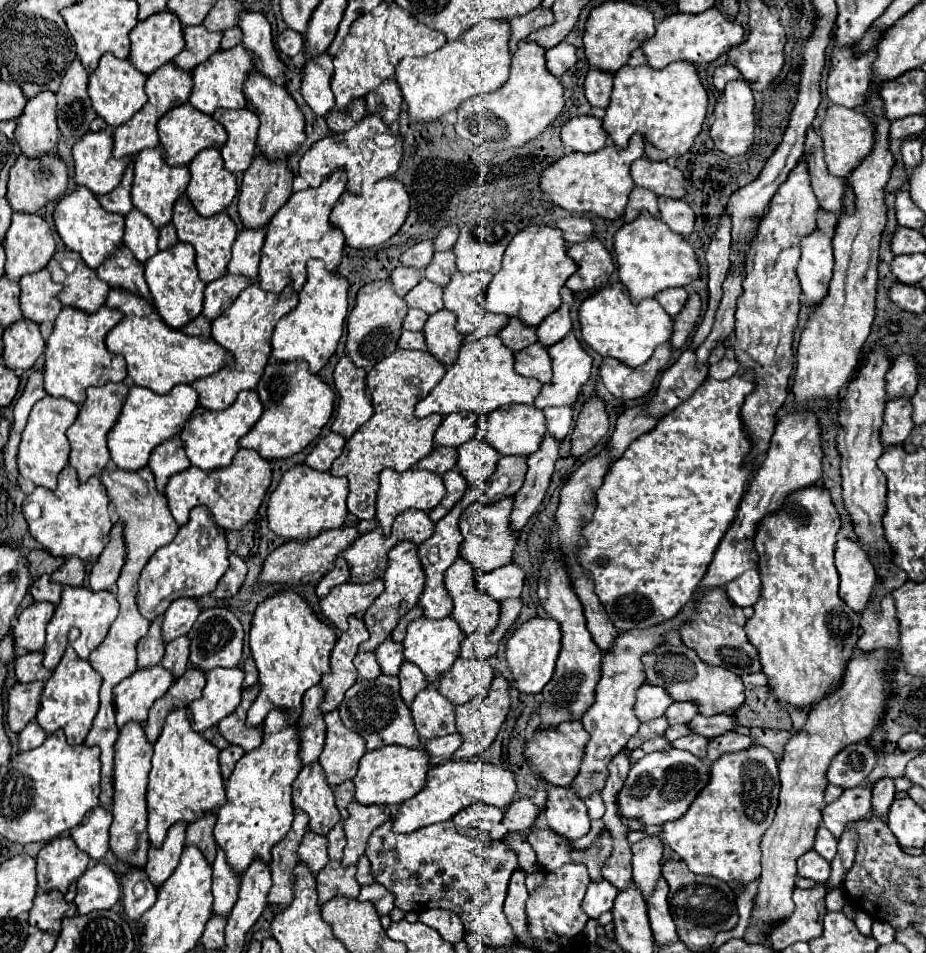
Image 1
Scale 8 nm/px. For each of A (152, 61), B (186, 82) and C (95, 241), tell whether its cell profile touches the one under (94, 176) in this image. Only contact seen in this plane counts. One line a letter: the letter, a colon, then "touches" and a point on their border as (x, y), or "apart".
A: apart
B: touches (113, 146)
C: touches (88, 188)

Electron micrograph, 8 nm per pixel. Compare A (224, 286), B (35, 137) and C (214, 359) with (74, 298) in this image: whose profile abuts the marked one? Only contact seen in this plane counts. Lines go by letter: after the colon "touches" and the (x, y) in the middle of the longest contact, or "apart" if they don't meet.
A: apart
B: apart
C: touches (107, 296)

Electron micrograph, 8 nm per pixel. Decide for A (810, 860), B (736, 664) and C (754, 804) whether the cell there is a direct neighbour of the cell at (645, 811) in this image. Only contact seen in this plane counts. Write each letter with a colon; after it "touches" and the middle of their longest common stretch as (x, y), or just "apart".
A: apart
B: apart
C: touches (694, 797)

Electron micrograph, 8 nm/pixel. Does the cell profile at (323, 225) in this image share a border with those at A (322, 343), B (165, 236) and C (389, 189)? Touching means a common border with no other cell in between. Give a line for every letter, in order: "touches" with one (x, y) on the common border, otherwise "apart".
A: touches (306, 269)
B: apart
C: touches (333, 224)

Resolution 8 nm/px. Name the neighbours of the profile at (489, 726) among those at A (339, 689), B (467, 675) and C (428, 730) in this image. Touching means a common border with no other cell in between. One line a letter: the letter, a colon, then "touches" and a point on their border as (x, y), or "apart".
A: apart
B: touches (479, 694)
C: touches (455, 718)

